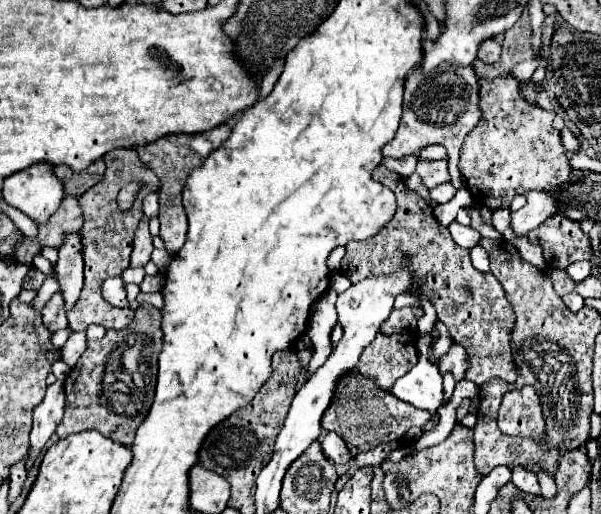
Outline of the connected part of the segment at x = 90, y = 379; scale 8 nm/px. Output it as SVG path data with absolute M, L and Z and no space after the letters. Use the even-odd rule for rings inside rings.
M142 303L126 329L106 331L102 339L88 341L86 351L64 381L66 407L64 419L56 429L60 439L86 429L96 429L120 445L130 447L134 443L134 433L154 401L158 355L162 351L164 335L160 323L162 313L154 305Z

